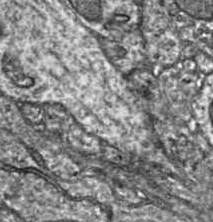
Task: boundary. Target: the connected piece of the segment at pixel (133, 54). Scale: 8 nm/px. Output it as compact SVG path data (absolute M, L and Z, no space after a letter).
M139 27L126 32L119 41L99 39L106 56L123 75L138 68L150 68Z

